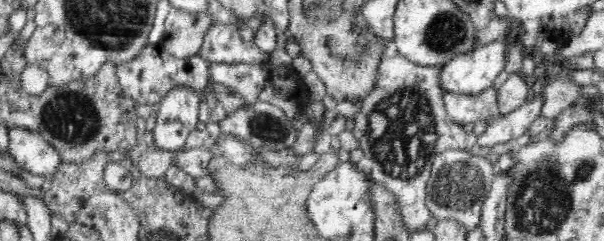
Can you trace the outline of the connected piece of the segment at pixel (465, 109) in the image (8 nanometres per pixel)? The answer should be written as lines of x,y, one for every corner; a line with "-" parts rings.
490,86
477,95
443,91
442,102
451,120
463,126
484,119
491,121
498,118
496,97
497,91

